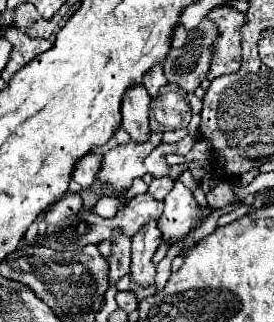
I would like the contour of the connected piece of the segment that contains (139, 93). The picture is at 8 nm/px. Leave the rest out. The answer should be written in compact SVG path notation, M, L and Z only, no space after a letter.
M137 85L129 89L123 97L121 113L123 113L123 123L121 127L131 135L133 141L149 141L149 105L151 97L143 89L143 85Z

